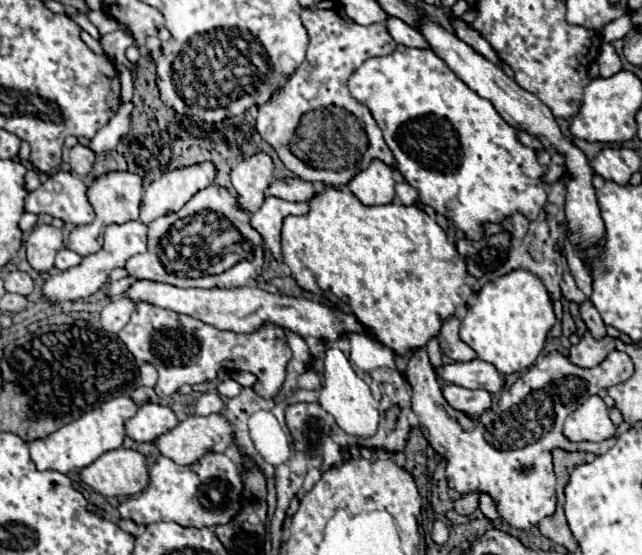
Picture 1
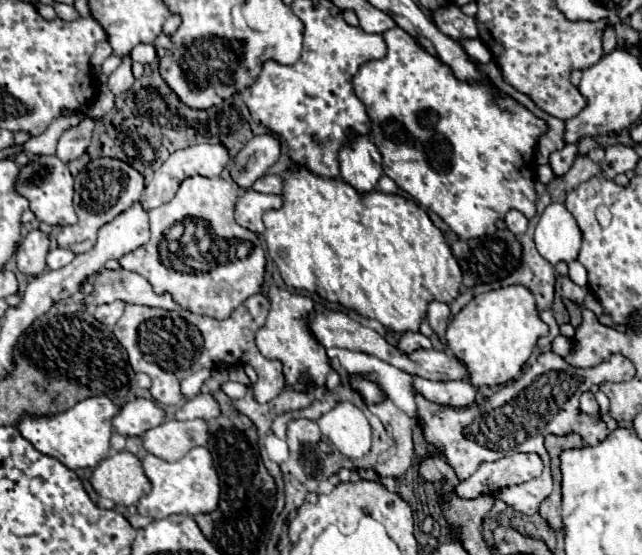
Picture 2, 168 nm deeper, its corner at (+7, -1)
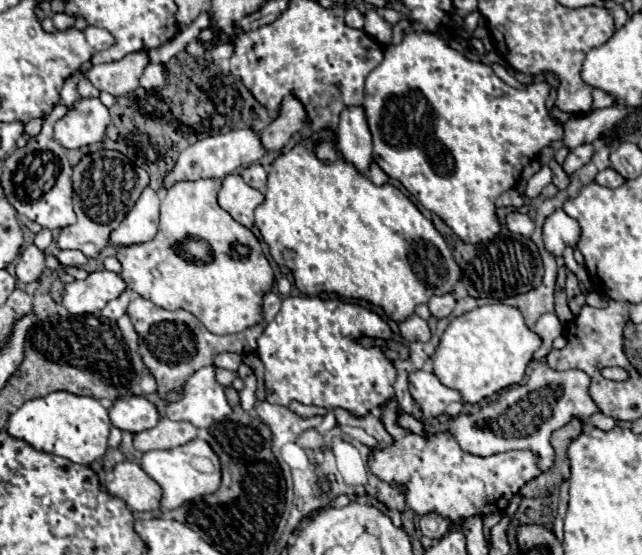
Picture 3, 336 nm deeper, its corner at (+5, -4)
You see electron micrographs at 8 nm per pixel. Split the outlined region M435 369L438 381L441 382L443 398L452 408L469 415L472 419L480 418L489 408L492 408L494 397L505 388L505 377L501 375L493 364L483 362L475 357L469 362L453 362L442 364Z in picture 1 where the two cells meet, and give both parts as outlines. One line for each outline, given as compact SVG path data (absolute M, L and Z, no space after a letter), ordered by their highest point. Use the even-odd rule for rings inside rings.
M477 357L469 362L442 364L434 369L441 384L449 383L468 389L483 389L494 397L499 395L506 385L505 377L493 364L483 362Z
M444 383L441 384L441 392L452 408L469 415L474 420L492 408L494 402L494 396L483 389L468 389Z

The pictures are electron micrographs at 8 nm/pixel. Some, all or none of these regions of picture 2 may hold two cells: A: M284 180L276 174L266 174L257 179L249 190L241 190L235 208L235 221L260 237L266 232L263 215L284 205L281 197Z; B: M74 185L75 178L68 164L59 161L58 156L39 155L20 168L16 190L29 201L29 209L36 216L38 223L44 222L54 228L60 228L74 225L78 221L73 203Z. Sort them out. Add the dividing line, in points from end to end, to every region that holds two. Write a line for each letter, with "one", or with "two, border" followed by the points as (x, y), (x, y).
A: two, border (251, 188), (259, 192), (278, 194), (280, 196)
B: one

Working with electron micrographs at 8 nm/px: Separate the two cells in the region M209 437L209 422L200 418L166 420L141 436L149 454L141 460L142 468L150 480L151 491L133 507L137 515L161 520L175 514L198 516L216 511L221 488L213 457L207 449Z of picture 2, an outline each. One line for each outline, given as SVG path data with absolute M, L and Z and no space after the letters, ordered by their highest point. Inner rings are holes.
M196 418L166 420L162 425L146 431L141 439L148 454L164 461L176 462L194 447L207 446L209 437L209 422Z
M207 446L194 447L176 462L164 461L151 454L146 455L141 462L146 477L150 480L151 491L143 495L133 507L137 515L161 520L175 514L198 516L216 511L221 488L219 475Z

